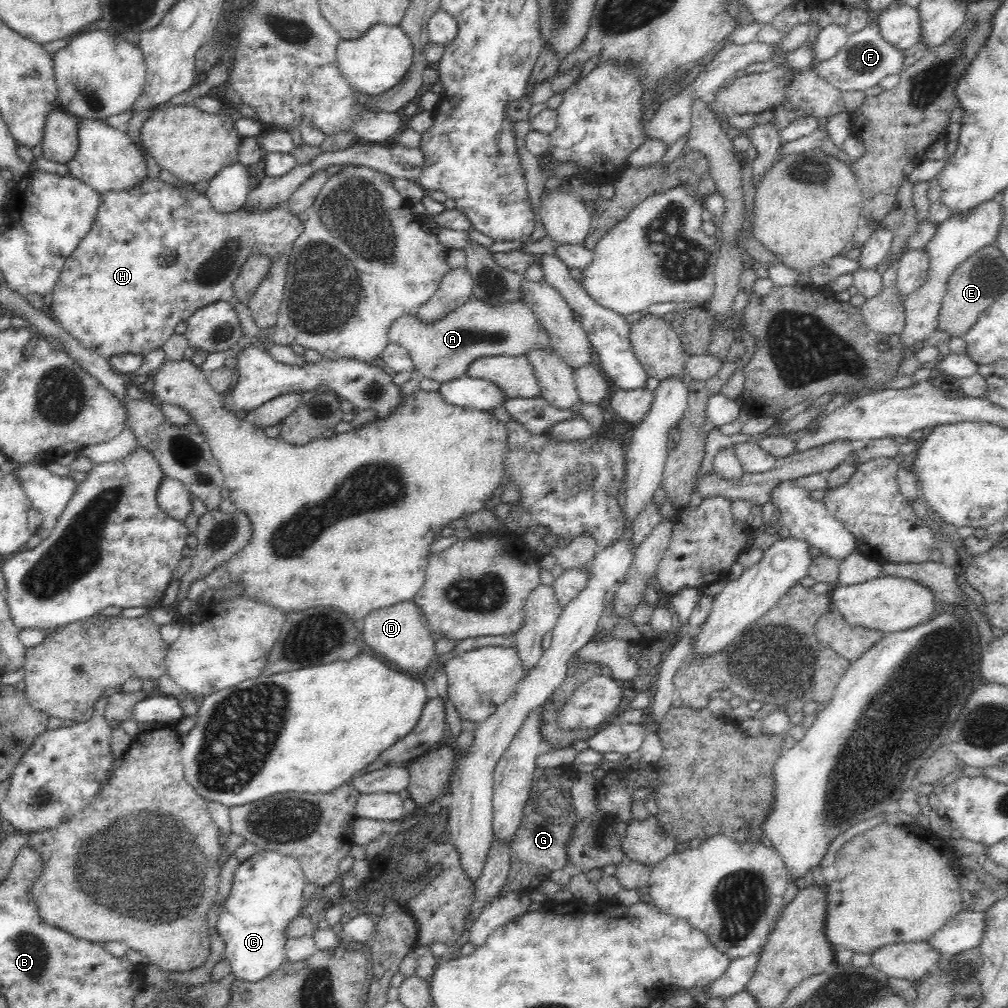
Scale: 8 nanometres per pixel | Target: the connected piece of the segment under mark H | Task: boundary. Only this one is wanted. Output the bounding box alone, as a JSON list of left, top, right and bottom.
[51,176,305,358]

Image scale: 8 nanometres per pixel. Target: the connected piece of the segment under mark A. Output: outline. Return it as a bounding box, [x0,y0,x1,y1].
[390,295,551,383]

